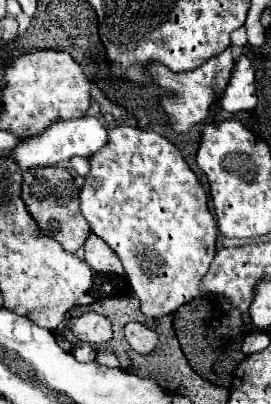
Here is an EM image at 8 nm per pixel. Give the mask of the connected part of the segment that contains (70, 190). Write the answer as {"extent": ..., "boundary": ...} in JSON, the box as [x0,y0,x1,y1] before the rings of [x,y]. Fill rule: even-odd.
{"extent":[22,167,90,253],"boundary":[[[34,167],[34,171],[24,173],[22,183],[22,199],[32,213],[32,217],[38,221],[44,235],[56,239],[66,251],[76,253],[88,239],[90,225],[80,213],[80,201],[78,201],[80,189],[74,185],[74,177],[64,167]]]}

